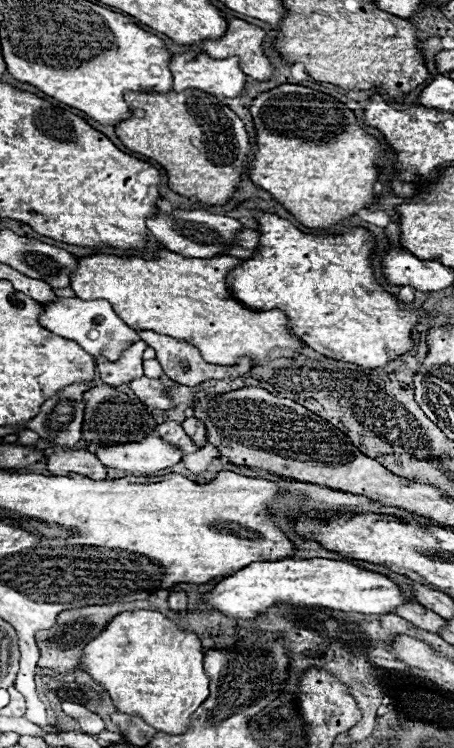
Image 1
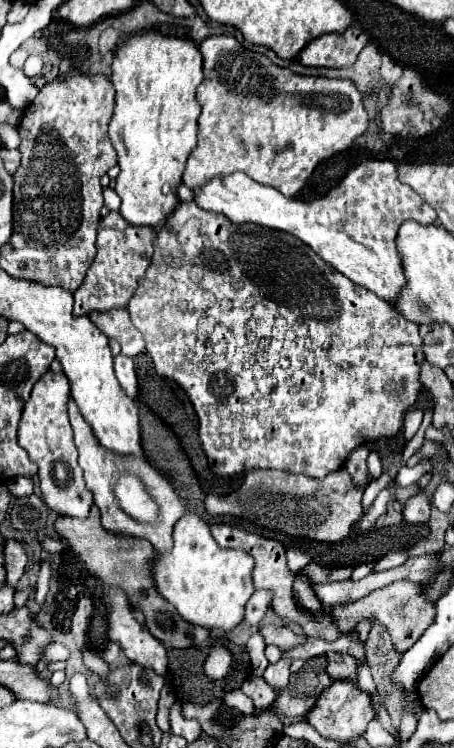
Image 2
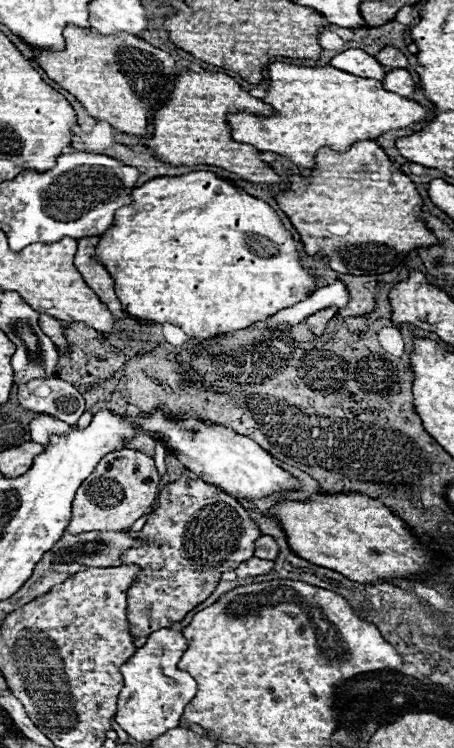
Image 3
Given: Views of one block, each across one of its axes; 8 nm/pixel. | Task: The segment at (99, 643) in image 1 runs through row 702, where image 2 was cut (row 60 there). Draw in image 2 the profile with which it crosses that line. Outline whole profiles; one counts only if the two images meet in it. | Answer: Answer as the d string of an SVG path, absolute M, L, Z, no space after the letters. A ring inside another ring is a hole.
M158 32L130 34L128 40L114 52L112 84L116 88L116 110L110 120L110 140L118 152L120 174L116 178L116 192L122 198L120 214L134 226L158 228L180 204L176 188L182 182L186 158L196 146L200 104L196 100L196 86L202 82L202 54L192 40L168 38Z

